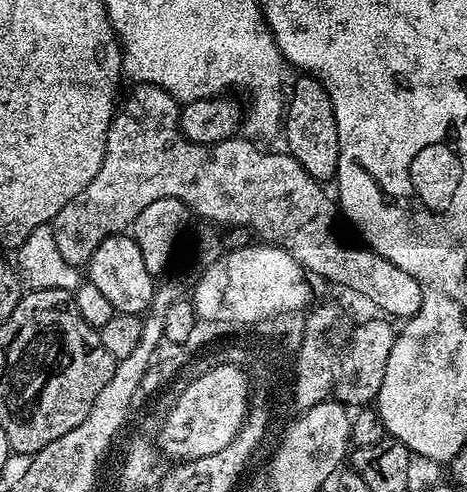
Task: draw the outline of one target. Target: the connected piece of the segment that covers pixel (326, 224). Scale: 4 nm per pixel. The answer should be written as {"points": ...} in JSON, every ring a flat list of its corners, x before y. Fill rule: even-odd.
{"points":[[146,82,132,88,134,90,130,92,129,99,122,106,120,103,111,120,103,164,99,164,95,180,91,180,83,192,65,204,52,221,56,245,65,262,78,268,88,264,95,248,99,248,99,244,103,244,103,240,111,235,128,231,147,204,155,204,155,200,164,198,178,198,192,213,193,210,197,213,198,219,214,224,229,222,225,224,230,227,249,227,256,237,257,234,261,237,258,239,262,243,284,248,310,275,318,274,345,290,354,290,377,309,374,311,390,319,404,320,421,311,421,289,417,281,407,276,403,268,388,265,385,258,374,250,360,245,348,246,337,235,339,210,334,199,325,195,326,187,307,176,307,172,303,172,301,165,289,153,264,154,259,147,248,142,248,137,245,139,242,136,216,142,214,146,189,142,181,134,176,98,171,97,162,86,152,86]]}

